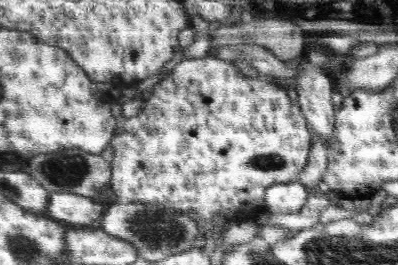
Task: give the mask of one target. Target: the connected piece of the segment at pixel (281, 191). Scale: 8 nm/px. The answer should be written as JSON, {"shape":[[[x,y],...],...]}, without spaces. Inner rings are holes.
{"shape":[[[298,181],[278,183],[265,189],[264,206],[272,214],[294,213],[302,209],[309,193]]]}

